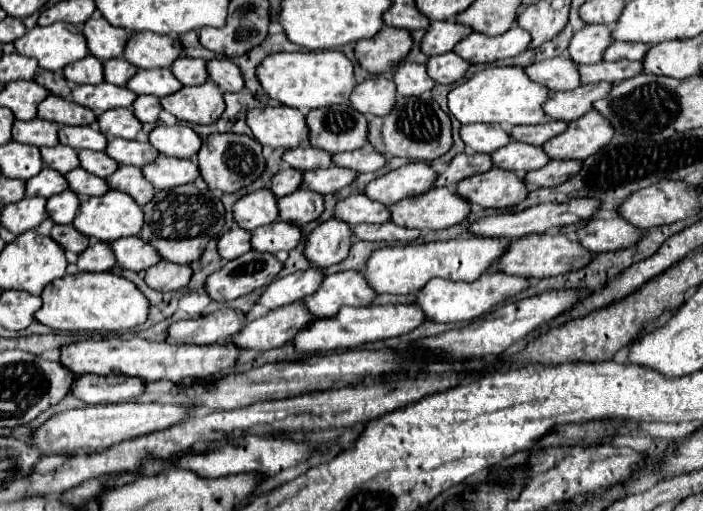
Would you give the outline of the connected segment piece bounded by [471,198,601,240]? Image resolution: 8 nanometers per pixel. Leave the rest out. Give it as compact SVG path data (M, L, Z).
M577 198L575 202L563 202L563 204L537 204L515 214L495 214L495 216L481 218L471 226L471 234L509 238L509 240L517 240L527 234L545 234L555 228L563 228L563 226L571 226L571 224L579 224L595 218L599 212L599 206L601 202L597 198Z

